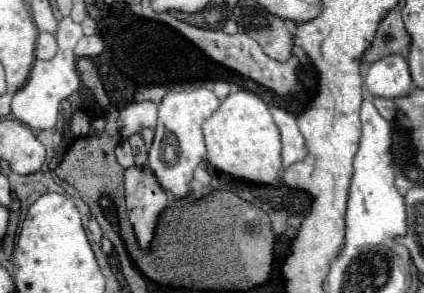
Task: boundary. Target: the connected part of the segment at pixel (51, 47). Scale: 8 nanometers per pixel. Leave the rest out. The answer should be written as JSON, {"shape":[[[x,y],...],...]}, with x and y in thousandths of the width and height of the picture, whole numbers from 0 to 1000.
{"shape":[[[94,113],[85,147],[85,201],[123,201],[132,188],[132,126],[123,113]]]}

